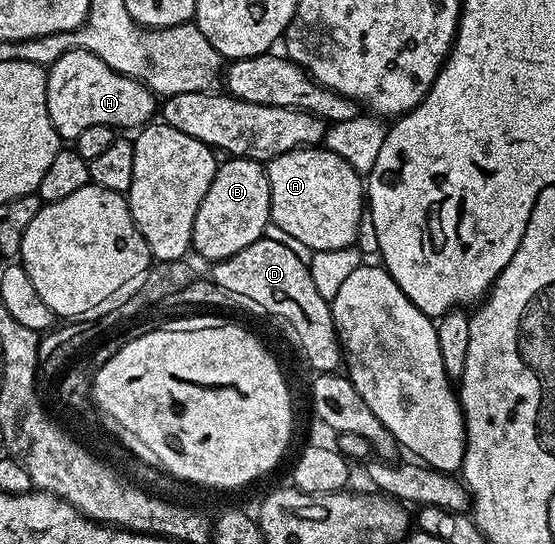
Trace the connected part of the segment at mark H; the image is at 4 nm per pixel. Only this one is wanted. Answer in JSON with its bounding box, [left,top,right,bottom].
[45,48,159,142]

